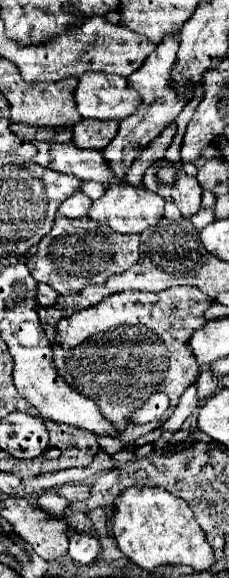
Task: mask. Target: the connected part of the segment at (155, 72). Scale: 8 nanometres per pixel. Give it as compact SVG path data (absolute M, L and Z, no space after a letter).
M169 34L163 38L163 42L157 46L157 50L145 60L145 64L133 72L127 82L131 88L135 88L143 102L141 106L137 108L137 112L129 118L125 118L121 124L119 124L119 132L117 136L111 140L111 144L103 150L103 158L109 160L109 166L113 168L113 176L125 176L125 172L131 168L131 164L135 162L135 158L143 152L143 148L147 148L147 144L157 138L161 134L161 130L165 126L169 126L177 116L179 112L185 108L185 104L189 102L187 98L183 98L181 94L177 94L169 82L171 82L171 70L175 66L175 60L177 60L177 48L179 44L175 42L179 34Z

